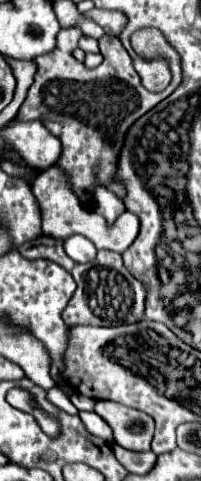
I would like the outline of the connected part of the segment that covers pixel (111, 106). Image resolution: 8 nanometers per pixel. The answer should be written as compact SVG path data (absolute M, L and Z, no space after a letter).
M78 28L61 29L56 48L50 54L34 58L36 64L34 84L28 88L28 96L20 106L16 118L40 120L40 122L44 120L48 130L54 130L54 134L64 142L62 146L64 150L62 150L62 158L58 160L58 166L68 172L80 202L88 204L92 200L92 192L96 184L104 184L118 198L124 198L124 186L118 184L112 176L116 170L118 150L122 148L126 130L134 120L138 120L142 114L152 110L158 102L162 102L166 96L170 96L176 90L176 86L182 80L182 70L180 70L178 53L160 30L154 28L137 30L132 36L132 46L138 52L138 56L147 60L166 58L172 72L172 82L168 84L166 90L158 94L146 92L146 88L138 84L140 80L138 74L134 72L132 60L116 36L104 34L98 40L104 62L96 68L86 68L72 55L78 47L81 36L82 32Z

